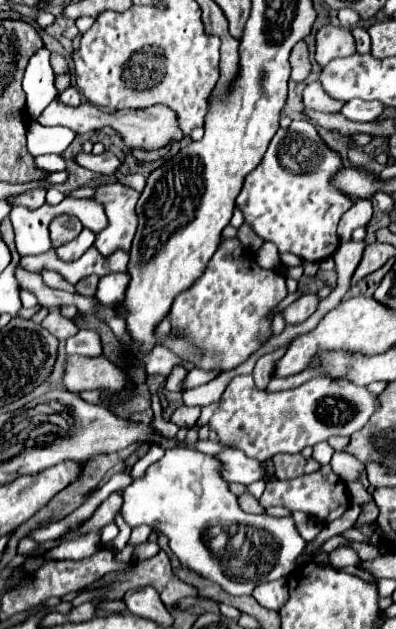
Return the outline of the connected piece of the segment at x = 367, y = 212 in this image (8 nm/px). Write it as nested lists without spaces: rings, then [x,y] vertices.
[[[357,200],[353,204],[353,208],[349,208],[343,214],[343,218],[339,222],[339,238],[343,242],[349,242],[351,232],[355,228],[359,228],[359,226],[367,226],[367,222],[371,220],[371,216],[373,216],[373,204],[369,200]]]

